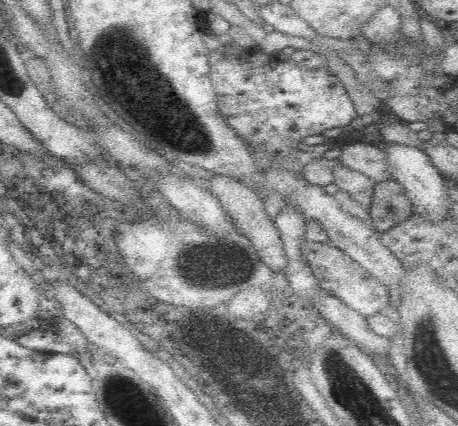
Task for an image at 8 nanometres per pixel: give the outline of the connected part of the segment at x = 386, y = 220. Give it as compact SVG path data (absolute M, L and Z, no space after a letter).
M394 177L376 183L373 187L372 203L367 212L378 232L386 232L414 214L412 203Z

